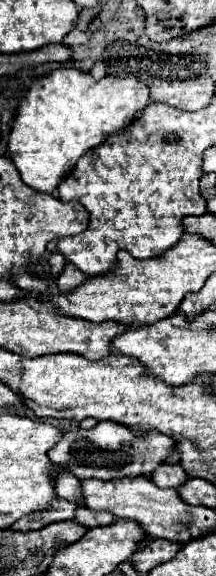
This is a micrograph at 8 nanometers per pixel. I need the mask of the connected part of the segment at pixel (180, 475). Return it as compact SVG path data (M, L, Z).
M162 465L160 471L156 471L156 475L152 475L152 479L160 485L160 487L180 487L184 485L184 481L188 481L188 473L180 467L180 465Z

